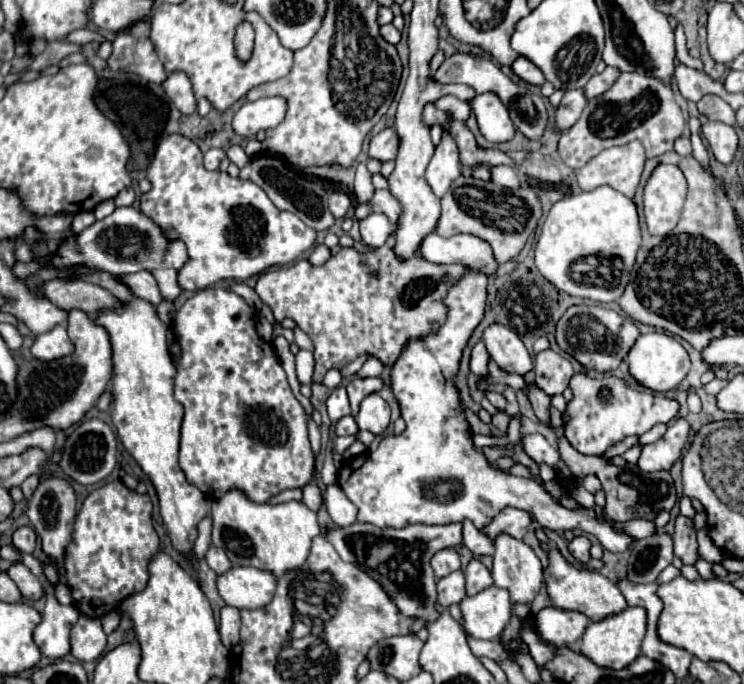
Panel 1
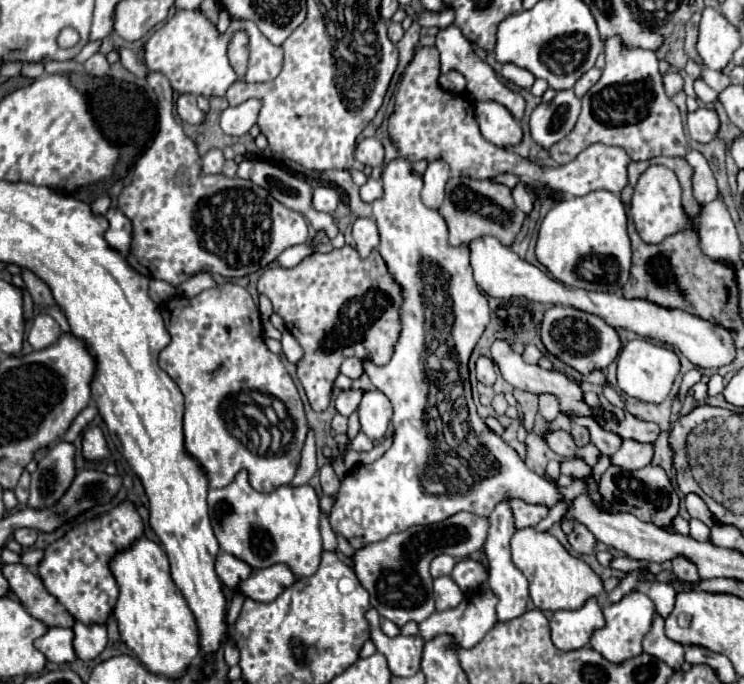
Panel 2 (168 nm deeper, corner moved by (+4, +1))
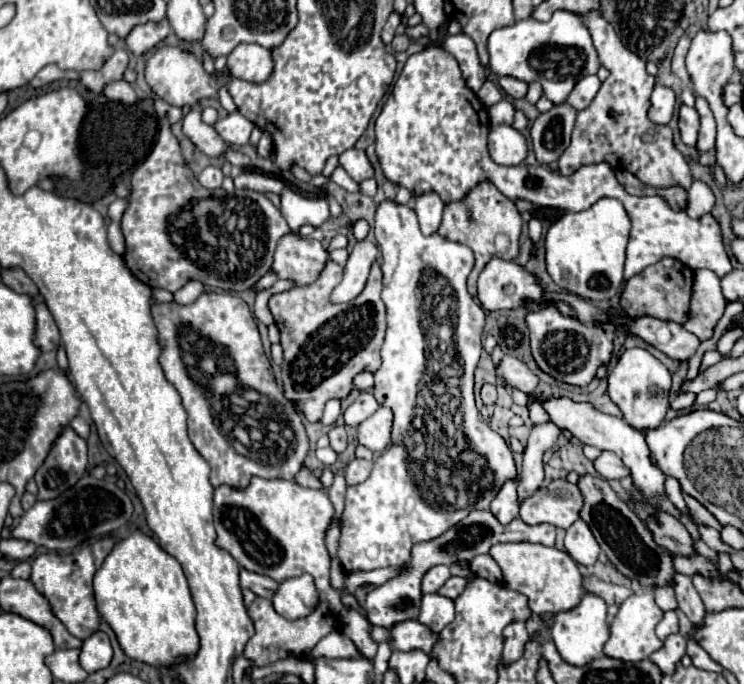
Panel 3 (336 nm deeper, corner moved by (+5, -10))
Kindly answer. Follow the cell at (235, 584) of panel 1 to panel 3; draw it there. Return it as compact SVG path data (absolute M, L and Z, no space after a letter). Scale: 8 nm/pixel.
M302 574L280 582L272 596L272 604L274 604L274 610L284 618L296 620L310 614L318 598L320 598L320 592L314 588L312 576Z

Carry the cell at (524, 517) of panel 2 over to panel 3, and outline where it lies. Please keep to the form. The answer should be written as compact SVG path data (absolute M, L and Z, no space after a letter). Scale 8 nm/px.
M554 480L546 488L540 488L534 496L528 496L520 504L520 518L534 526L550 522L558 528L570 528L578 520L582 508L582 494L576 484Z

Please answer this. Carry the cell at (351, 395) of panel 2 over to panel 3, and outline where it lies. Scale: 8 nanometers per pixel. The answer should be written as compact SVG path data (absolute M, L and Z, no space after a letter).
M360 392L360 396L344 410L346 426L358 426L362 420L372 416L378 410L378 402L370 392Z

